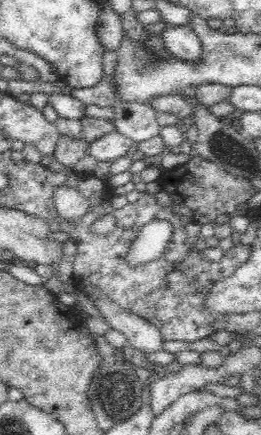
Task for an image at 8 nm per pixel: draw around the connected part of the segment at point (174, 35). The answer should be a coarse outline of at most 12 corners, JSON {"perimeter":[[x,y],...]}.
{"perimeter":[[186,25],[164,29],[172,56],[194,65],[203,61],[201,40]]}

